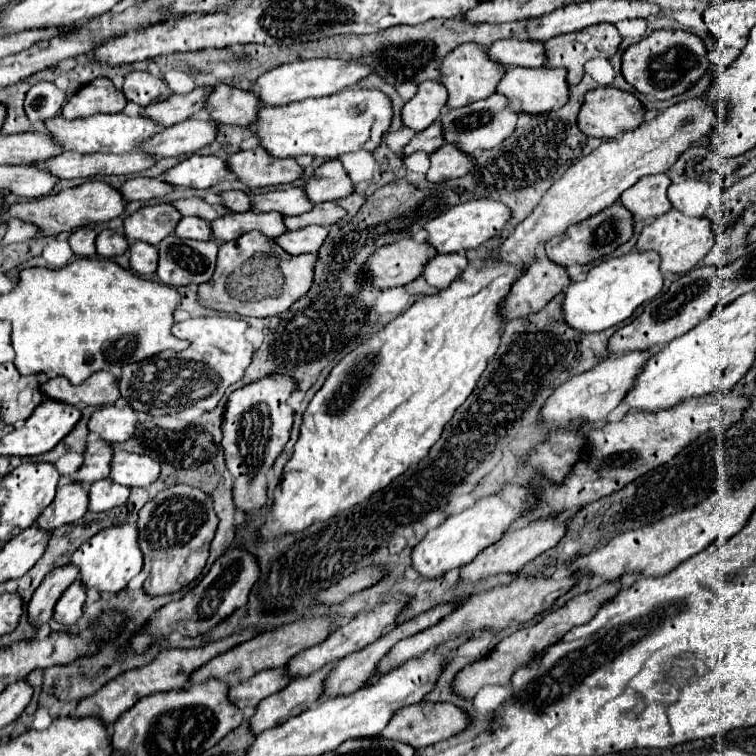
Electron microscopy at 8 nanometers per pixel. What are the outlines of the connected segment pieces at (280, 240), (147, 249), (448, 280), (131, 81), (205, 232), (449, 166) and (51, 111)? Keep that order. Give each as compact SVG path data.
M309 225L297 231L285 231L283 235L275 237L273 241L289 255L301 255L301 253L315 253L317 247L325 241L327 227Z
M141 241L131 243L129 245L129 265L139 275L155 273L155 269L157 269L157 247L141 243Z
M435 255L423 265L425 281L435 289L447 289L467 267L465 255Z
M131 71L125 77L123 93L129 101L145 107L157 99L167 99L171 95L167 83L159 77L153 77L149 71Z
M181 217L173 233L183 239L197 239L197 241L213 239L209 235L209 223L203 219L197 219L197 217Z
M447 143L439 147L435 153L431 153L431 167L427 171L427 181L439 183L439 181L455 179L467 175L471 167L473 167L473 159L465 157L465 153L459 153L457 147Z
M37 83L25 95L25 113L31 121L45 121L59 113L65 103L65 93L53 83Z

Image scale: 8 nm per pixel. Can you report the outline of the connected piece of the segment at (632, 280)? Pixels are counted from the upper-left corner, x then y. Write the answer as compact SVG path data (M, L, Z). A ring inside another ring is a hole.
M631 251L625 257L613 257L595 265L587 273L587 279L571 283L565 289L565 299L563 299L565 323L579 333L597 333L629 319L641 303L651 301L659 295L663 287L663 275L659 265L661 259L657 259L653 251L651 253Z

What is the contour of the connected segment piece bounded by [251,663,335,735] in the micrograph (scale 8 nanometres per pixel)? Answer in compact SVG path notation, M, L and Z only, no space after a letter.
M327 663L325 667L317 669L315 673L303 677L303 679L307 679L305 683L303 683L303 679L293 679L285 689L263 699L257 705L255 715L251 717L251 731L255 735L259 735L261 731L281 725L287 719L317 705L323 697L323 683L333 669L335 669L335 663Z

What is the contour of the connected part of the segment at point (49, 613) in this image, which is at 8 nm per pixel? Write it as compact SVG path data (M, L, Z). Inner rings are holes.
M67 563L63 567L55 567L49 571L49 577L37 587L33 593L33 599L29 601L27 613L29 619L37 625L47 623L53 617L55 603L59 601L61 593L79 577L79 569L73 563Z

